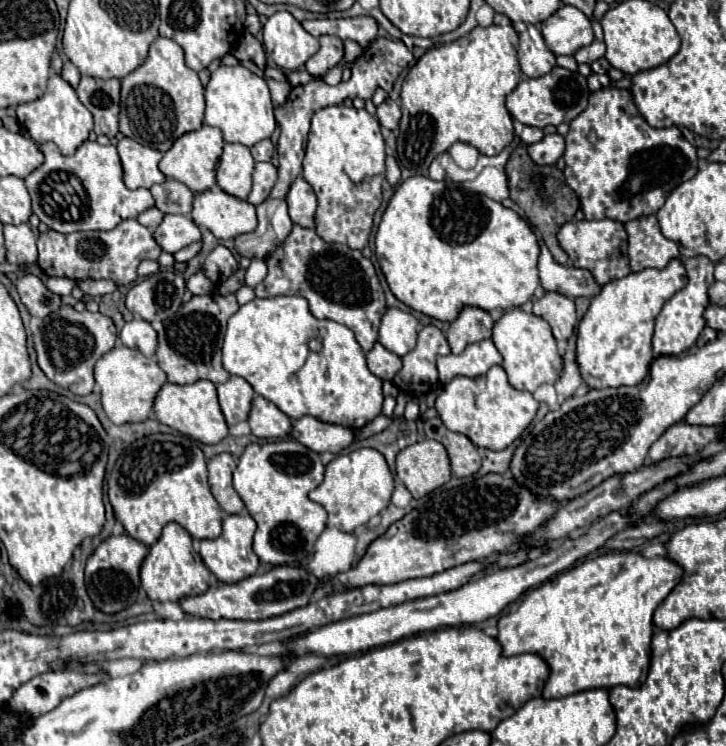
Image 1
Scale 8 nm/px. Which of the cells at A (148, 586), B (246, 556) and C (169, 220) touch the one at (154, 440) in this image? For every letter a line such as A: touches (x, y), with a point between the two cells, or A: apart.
A: touches (178, 524)
B: touches (218, 535)
C: apart

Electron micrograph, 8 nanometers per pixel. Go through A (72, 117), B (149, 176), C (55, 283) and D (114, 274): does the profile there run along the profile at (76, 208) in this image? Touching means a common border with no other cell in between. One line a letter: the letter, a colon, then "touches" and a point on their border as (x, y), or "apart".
A: touches (59, 148)
B: touches (122, 174)
C: apart
D: touches (92, 229)

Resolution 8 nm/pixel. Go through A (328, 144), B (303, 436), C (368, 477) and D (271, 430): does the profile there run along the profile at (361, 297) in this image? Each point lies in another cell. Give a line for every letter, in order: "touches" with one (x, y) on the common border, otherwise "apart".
A: touches (334, 242)
B: apart
C: apart
D: apart

